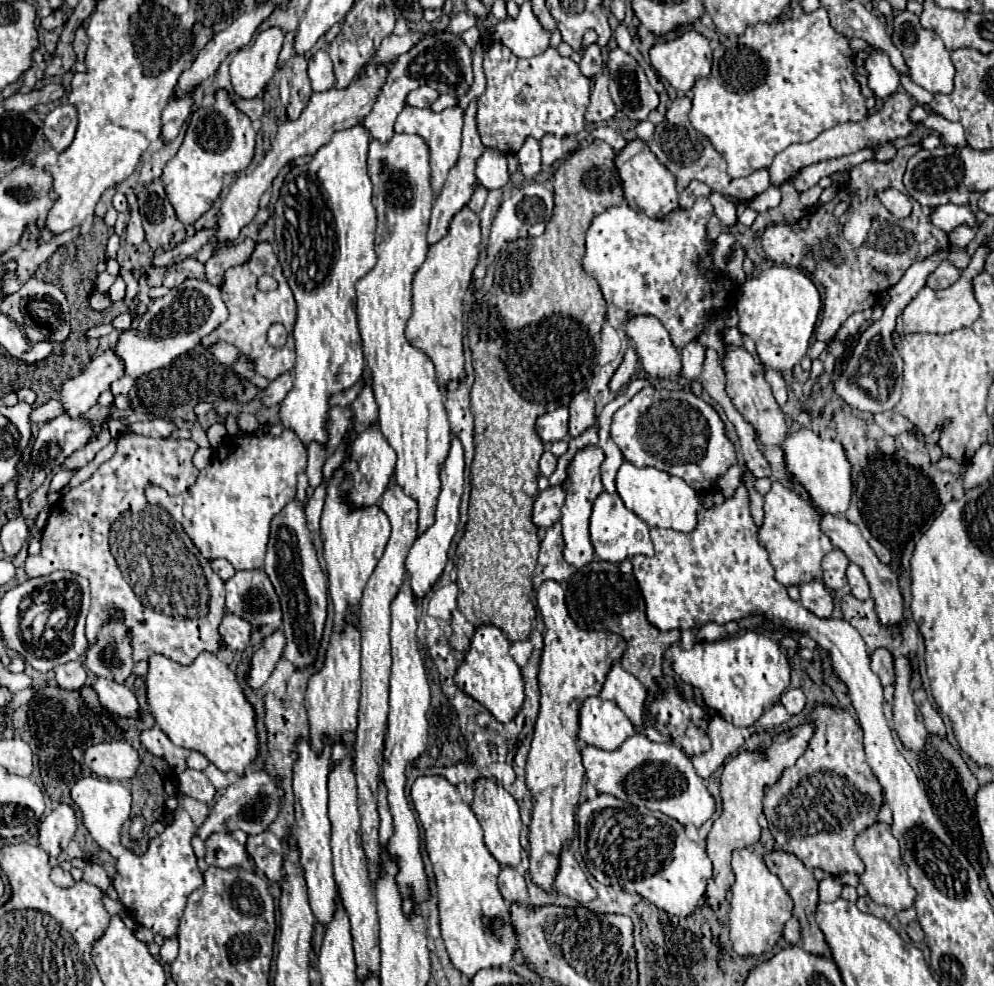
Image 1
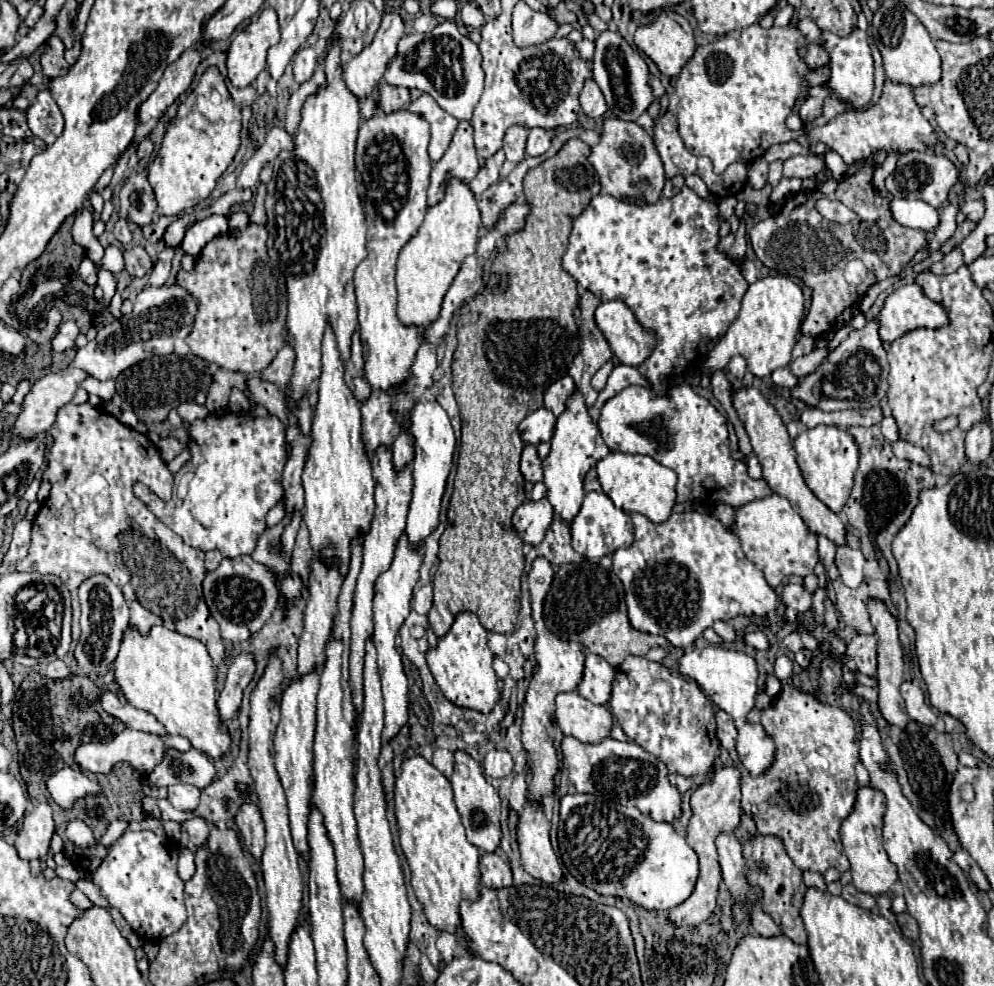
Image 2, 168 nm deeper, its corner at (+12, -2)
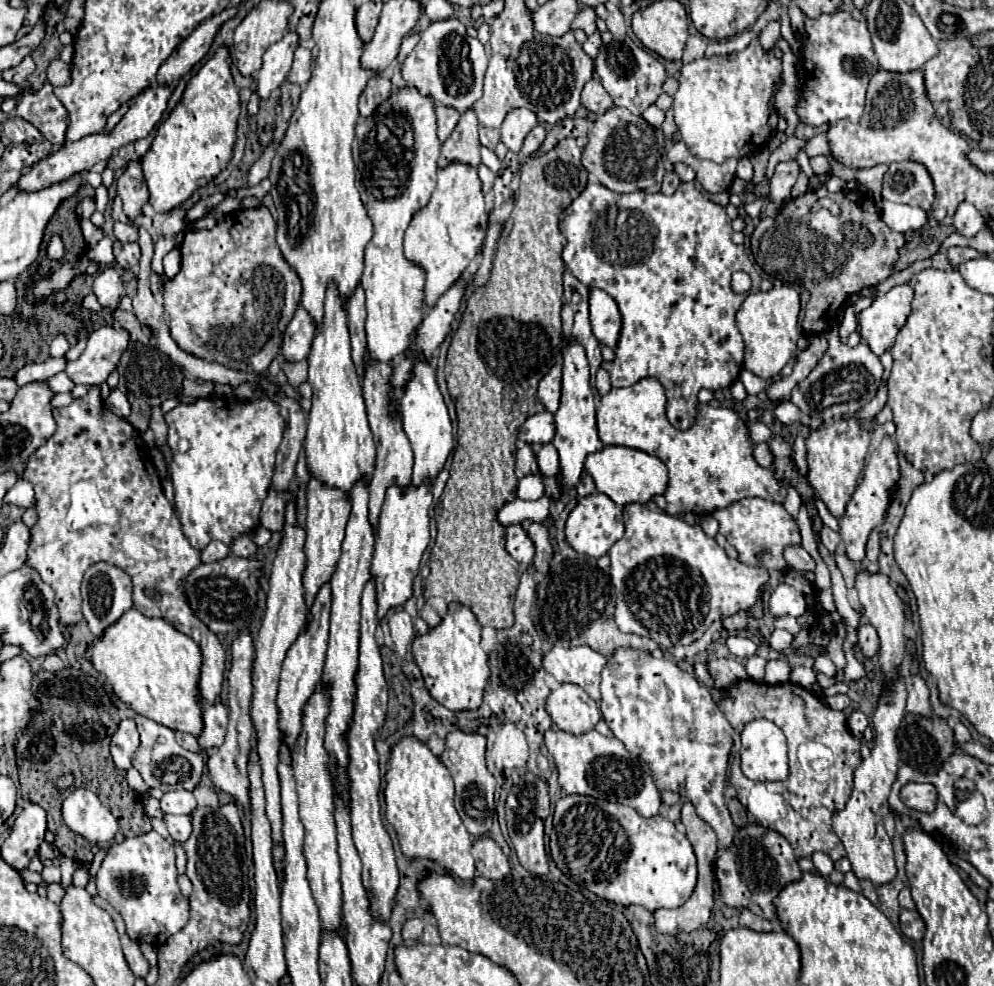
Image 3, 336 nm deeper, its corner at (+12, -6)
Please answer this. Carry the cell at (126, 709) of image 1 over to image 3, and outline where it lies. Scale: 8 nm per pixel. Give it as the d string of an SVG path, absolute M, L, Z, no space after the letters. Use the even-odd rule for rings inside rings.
M143 715L135 717L137 727L139 727L139 735L141 735L141 745L137 747L137 751L133 753L133 767L141 773L143 781L149 787L157 787L163 791L171 791L171 789L187 789L193 791L197 787L197 783L201 781L203 769L205 769L205 761L199 753L191 753L183 747L179 747L179 743L175 741L175 733L165 727L159 725ZM171 761L171 763L167 763Z

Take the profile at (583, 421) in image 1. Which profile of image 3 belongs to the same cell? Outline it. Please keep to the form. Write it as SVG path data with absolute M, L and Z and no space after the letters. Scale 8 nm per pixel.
M555 363L539 381L539 399L547 411L555 413L561 399L561 365Z

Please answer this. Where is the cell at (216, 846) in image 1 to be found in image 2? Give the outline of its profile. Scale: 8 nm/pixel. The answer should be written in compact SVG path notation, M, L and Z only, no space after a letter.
M195 817L195 819L187 821L187 823L183 823L183 829L189 833L191 843L193 843L193 845L197 845L197 847L205 845L205 843L207 843L207 839L209 839L209 833L211 833L209 825L207 825L201 817Z

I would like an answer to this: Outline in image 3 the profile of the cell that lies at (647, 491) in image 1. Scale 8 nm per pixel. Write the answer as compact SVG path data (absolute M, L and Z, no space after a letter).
M605 445L601 451L591 453L585 459L585 471L593 477L597 491L605 493L617 505L627 505L635 501L647 503L653 495L663 493L667 485L667 467L659 457L623 445Z

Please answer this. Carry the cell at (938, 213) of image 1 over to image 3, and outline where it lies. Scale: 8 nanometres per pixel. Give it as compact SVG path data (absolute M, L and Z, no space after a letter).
M881 201L879 215L893 231L899 233L921 229L927 223L927 213L923 209L903 203L893 203L893 201Z

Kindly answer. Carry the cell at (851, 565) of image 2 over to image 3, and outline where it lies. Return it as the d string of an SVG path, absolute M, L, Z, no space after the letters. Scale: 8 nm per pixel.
M885 435L881 445L875 451L871 451L871 455L867 457L863 477L861 477L851 501L847 503L845 515L839 519L839 533L843 537L849 559L853 559L853 561L865 559L867 537L875 527L879 527L885 521L887 509L891 505L891 495L895 493L899 477L901 477L901 471L899 471L899 461L897 461L897 443L889 435Z

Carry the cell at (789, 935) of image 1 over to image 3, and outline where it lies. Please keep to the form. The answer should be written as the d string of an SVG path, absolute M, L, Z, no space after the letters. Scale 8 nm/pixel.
M741 909L739 925L741 925L741 927L749 927L749 929L753 929L753 931L773 931L771 921L757 917L757 915L751 913L749 909Z

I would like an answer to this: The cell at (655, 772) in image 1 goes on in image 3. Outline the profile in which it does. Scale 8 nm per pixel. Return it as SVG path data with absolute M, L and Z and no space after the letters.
M557 727L545 731L545 745L559 771L559 785L569 795L591 795L605 801L617 801L633 807L641 817L659 813L661 797L653 785L653 775L645 761L631 757L629 751L615 737L603 737L597 731L571 735Z

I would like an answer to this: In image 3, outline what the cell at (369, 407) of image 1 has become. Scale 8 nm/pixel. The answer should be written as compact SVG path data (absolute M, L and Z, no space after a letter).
M361 285L347 297L347 315L349 315L349 331L351 331L351 347L353 347L353 361L357 365L357 373L361 375L361 353L365 353L365 291Z

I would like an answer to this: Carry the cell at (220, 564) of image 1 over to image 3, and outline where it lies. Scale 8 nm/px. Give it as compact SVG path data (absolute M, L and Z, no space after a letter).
M211 541L203 551L201 551L201 561L203 563L213 563L229 555L229 547L223 541Z

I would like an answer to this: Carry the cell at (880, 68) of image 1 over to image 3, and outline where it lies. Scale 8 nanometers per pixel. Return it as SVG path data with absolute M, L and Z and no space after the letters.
M843 5L835 13L821 13L817 19L805 15L803 41L803 83L799 85L797 115L809 127L821 127L839 119L857 123L865 107L865 89L873 73L879 69L873 53L873 43L865 19L853 19Z

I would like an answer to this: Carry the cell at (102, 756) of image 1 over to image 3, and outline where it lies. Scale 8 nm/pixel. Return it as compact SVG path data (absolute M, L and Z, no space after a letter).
M123 719L111 739L111 757L119 769L131 767L131 755L139 745L139 733L133 719Z

